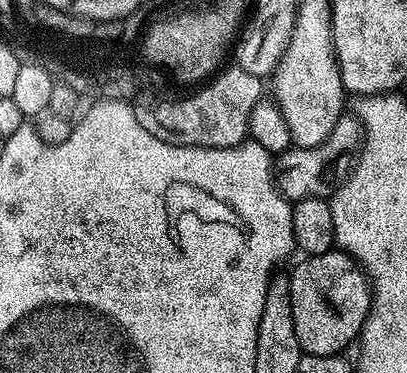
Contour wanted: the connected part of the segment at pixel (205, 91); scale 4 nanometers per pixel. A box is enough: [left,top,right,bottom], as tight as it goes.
[131,65,263,147]

